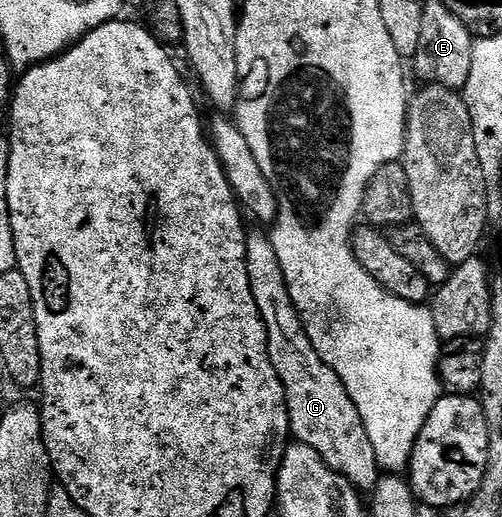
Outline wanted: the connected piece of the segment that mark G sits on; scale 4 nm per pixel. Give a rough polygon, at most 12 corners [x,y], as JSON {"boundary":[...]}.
{"boundary":[[266,231],[247,269],[292,437],[360,493],[381,469],[365,422],[289,298]]}

